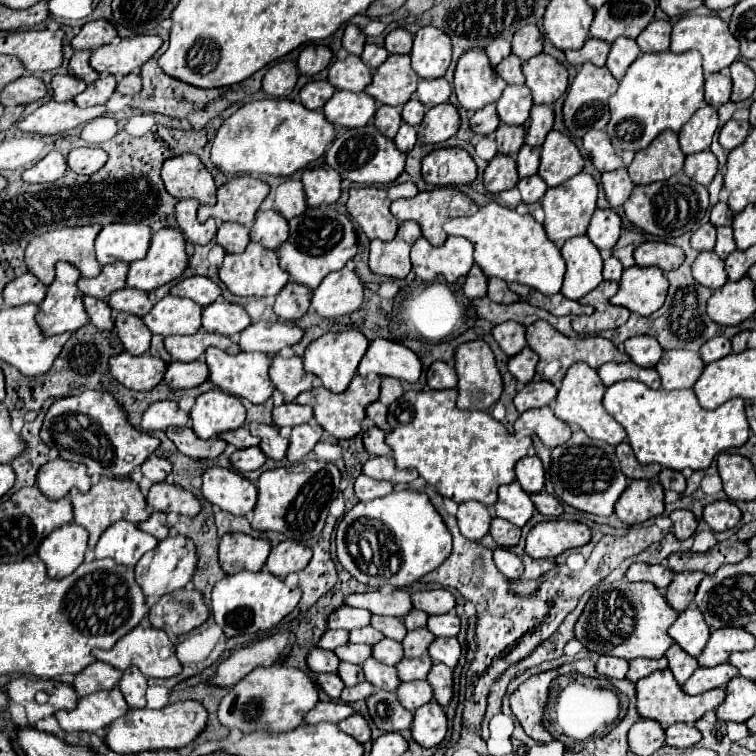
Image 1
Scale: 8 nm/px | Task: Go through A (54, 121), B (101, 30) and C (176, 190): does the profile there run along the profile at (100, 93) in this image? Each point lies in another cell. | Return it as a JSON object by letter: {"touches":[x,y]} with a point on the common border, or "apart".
{"A":{"touches":[87,106]},"B":"apart","C":"apart"}

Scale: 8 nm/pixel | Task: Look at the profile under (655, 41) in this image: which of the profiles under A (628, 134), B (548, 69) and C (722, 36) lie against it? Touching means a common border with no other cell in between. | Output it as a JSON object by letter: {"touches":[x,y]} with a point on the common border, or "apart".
{"A":{"touches":[654,52]},"B":"apart","C":{"touches":[669,37]}}

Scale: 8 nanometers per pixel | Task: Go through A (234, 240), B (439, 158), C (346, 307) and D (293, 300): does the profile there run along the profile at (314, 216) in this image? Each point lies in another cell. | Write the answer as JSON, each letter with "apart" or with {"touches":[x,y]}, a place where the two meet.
{"A":"apart","B":"apart","C":{"touches":[326,275]},"D":{"touches":[300,284]}}

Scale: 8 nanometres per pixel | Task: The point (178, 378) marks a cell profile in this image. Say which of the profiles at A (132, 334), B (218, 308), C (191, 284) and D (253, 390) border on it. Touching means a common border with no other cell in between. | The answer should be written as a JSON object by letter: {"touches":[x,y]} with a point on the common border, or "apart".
{"A":"apart","B":"apart","C":"apart","D":{"touches":[206,366]}}

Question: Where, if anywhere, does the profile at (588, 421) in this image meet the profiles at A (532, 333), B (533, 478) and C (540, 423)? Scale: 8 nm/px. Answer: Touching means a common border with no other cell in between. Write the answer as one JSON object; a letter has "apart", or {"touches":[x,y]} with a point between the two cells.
{"A":{"touches":[578,361]},"B":"apart","C":{"touches":[559,418]}}

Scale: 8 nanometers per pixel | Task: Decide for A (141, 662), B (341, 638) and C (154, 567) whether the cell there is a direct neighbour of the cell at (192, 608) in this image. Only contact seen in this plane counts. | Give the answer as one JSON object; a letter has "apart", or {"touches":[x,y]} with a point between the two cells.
{"A":{"touches":[159,629]},"B":"apart","C":{"touches":[171,593]}}

